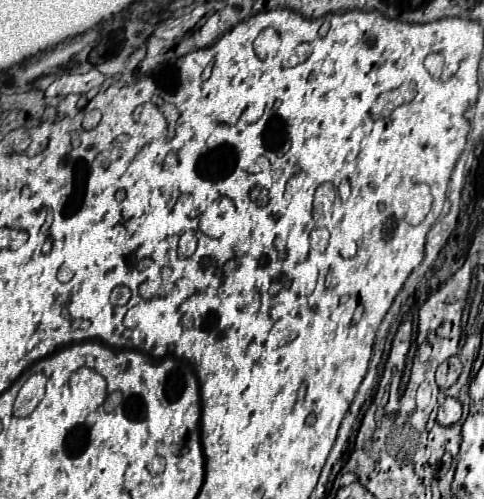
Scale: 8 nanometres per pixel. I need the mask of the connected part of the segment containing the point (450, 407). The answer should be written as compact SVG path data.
M447 398L445 404L439 408L437 422L441 426L451 426L451 424L459 422L459 418L461 418L461 402L457 398Z

